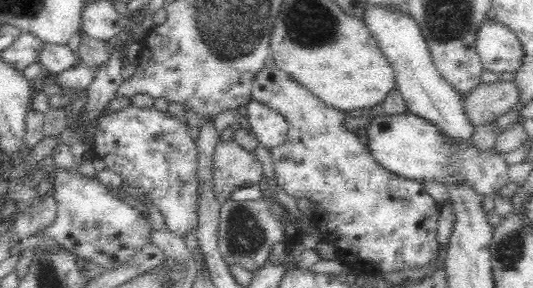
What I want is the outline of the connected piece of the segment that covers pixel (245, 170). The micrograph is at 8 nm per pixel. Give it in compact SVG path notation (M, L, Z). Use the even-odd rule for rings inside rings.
M220 138L213 152L213 189L221 203L236 187L258 183L262 174L262 164L251 150L246 150L233 138Z

